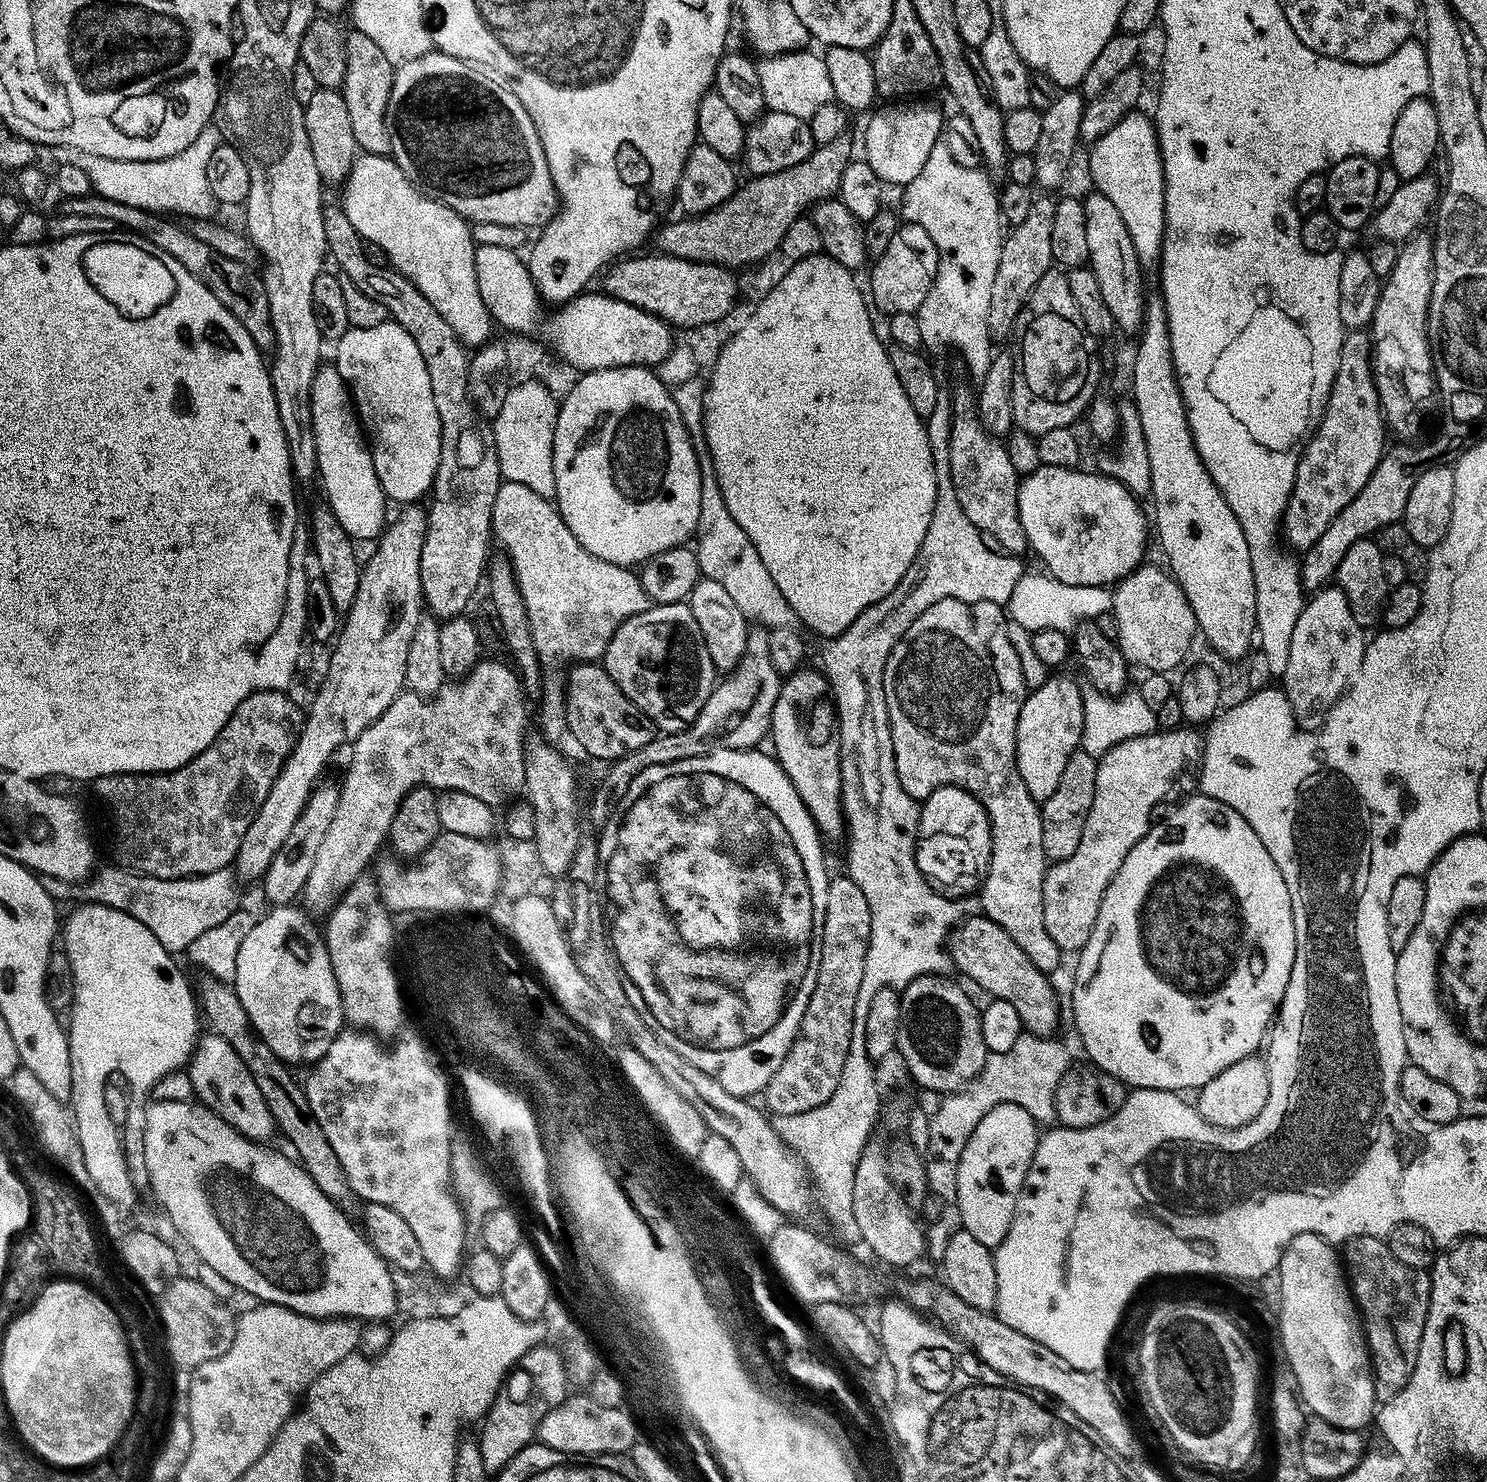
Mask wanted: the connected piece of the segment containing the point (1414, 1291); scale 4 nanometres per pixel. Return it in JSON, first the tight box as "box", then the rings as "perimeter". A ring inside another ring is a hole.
{"box":[1343,1236,1432,1402],"perimeter":[[[1355,1236],[1343,1248],[1346,1279],[1364,1325],[1364,1338],[1368,1342],[1376,1399],[1383,1402],[1394,1398],[1394,1394],[1410,1382],[1410,1374],[1414,1374],[1418,1346],[1422,1342],[1422,1330],[1428,1317],[1432,1278],[1425,1269],[1398,1262],[1387,1239],[1379,1236]]]}

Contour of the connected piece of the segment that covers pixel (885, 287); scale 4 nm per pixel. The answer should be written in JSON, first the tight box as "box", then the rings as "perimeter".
{"box":[870,222,940,317],"perimeter":[[[904,222],[901,225],[901,228],[885,242],[884,249],[881,250],[880,257],[877,258],[876,265],[872,268],[872,296],[870,292],[870,300],[875,307],[877,304],[884,311],[885,317],[917,312],[922,306],[922,302],[926,302],[926,294],[930,294],[930,290],[934,286],[934,278],[938,274],[940,255],[938,254],[938,246],[934,246],[930,234],[926,234],[926,230],[922,230],[920,224]]]}

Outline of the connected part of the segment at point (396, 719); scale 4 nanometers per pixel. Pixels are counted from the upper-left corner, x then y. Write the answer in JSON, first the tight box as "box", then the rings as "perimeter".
{"box":[302,658,526,913],"perimeter":[[[488,658],[481,659],[480,663],[468,671],[467,676],[455,682],[445,683],[431,698],[405,690],[394,698],[394,702],[390,702],[390,706],[376,721],[366,726],[366,730],[362,730],[360,737],[351,745],[352,761],[348,764],[344,782],[339,785],[337,810],[327,817],[328,822],[323,825],[314,868],[306,878],[302,891],[302,901],[304,900],[305,904],[303,907],[309,913],[331,912],[344,891],[357,877],[365,873],[367,868],[364,867],[377,859],[376,851],[383,844],[385,847],[389,839],[399,804],[413,788],[427,786],[433,790],[465,792],[490,806],[507,805],[515,797],[512,795],[523,789],[526,699],[520,677],[507,663],[505,664]]]}

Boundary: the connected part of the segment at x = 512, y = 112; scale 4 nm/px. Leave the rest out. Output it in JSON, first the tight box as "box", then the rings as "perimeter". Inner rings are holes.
{"box":[384,50,559,230],"perimeter":[[[433,50],[423,55],[422,58],[411,59],[399,65],[392,74],[392,89],[390,90],[390,102],[384,119],[390,134],[391,159],[406,174],[409,181],[420,192],[442,202],[448,208],[455,210],[461,217],[471,223],[495,222],[499,225],[512,225],[519,228],[533,230],[544,227],[556,216],[559,208],[559,196],[553,184],[553,176],[550,174],[550,166],[546,162],[546,154],[542,150],[540,135],[532,115],[518,102],[518,98],[508,88],[507,84],[501,82],[493,73],[483,69],[471,60],[461,60],[458,56],[446,55],[439,50]]]}

